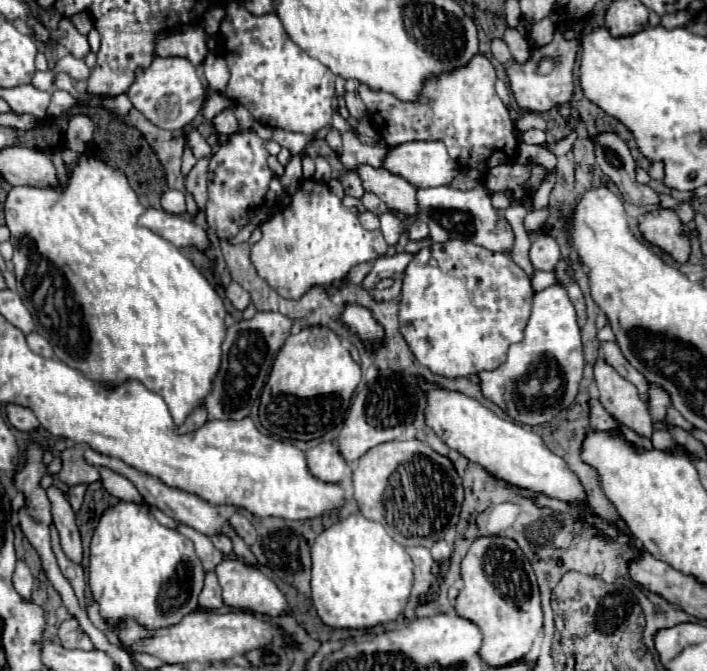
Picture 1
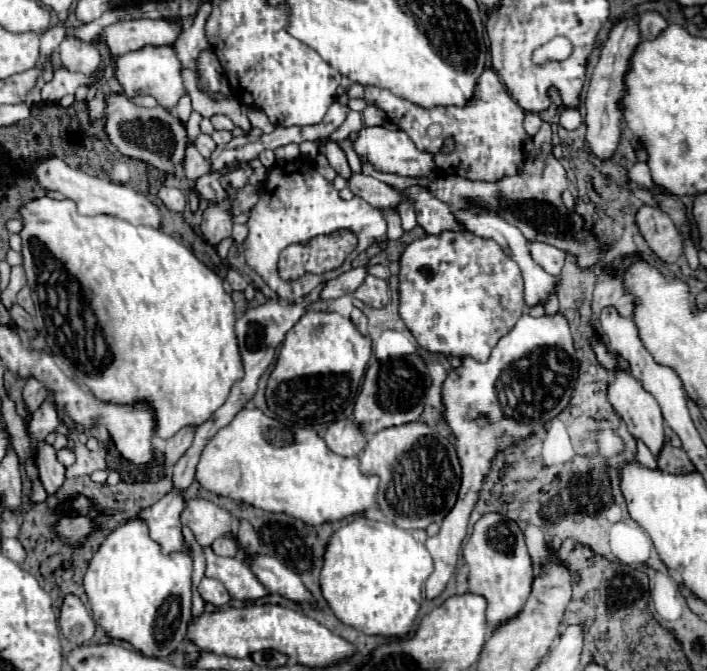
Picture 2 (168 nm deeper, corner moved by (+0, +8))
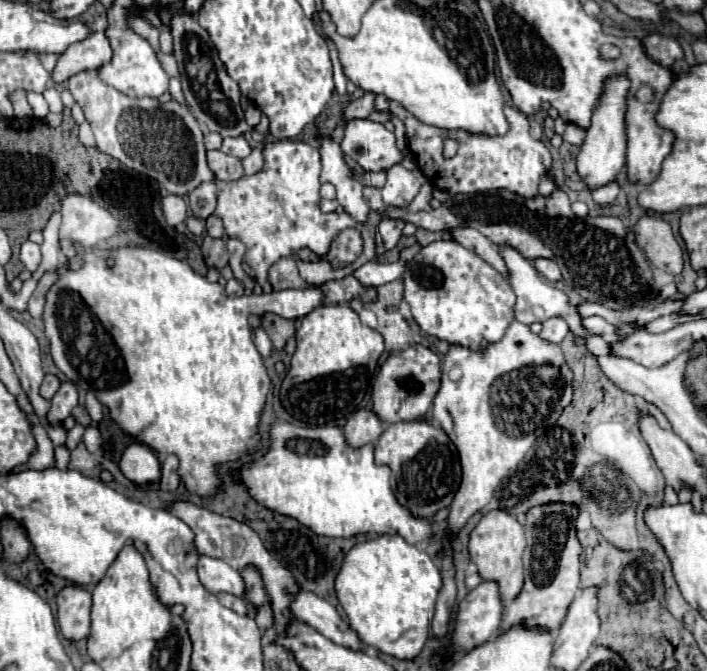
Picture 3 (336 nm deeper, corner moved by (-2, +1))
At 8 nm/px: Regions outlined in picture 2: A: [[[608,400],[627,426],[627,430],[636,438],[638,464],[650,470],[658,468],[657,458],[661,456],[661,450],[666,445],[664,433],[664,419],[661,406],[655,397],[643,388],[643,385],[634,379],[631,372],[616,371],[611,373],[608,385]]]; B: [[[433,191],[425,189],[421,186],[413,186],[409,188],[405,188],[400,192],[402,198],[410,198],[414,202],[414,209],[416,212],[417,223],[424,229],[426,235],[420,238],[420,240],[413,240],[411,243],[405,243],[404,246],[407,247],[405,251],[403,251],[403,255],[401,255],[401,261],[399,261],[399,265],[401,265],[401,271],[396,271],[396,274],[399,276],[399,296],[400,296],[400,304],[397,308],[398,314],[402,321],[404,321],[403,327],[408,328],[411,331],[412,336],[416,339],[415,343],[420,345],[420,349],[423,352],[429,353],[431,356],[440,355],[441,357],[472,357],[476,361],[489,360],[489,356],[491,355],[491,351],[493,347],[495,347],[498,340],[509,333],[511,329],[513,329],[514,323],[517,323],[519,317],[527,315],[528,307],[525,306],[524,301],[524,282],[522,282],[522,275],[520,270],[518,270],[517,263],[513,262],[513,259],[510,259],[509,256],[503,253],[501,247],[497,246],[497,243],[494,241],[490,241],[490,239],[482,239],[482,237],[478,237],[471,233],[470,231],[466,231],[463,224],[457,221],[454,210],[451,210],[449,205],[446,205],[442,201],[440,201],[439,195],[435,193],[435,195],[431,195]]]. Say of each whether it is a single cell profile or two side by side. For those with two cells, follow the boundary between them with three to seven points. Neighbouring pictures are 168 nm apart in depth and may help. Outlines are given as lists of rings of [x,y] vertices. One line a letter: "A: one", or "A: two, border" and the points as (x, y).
A: two, border (636, 440), (639, 439), (656, 458)
B: two, border (465, 230), (445, 230), (438, 234), (426, 234)

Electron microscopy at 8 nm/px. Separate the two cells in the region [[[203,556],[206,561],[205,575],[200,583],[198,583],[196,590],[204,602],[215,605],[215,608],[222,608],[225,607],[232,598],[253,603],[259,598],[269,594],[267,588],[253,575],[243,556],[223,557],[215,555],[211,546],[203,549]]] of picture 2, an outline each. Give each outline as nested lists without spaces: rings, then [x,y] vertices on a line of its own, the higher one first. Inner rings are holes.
[[[210,547],[203,549],[205,557],[205,577],[219,579],[231,598],[253,603],[269,594],[251,572],[243,556],[223,557],[215,555]]]
[[[204,576],[200,583],[198,583],[196,590],[204,602],[215,605],[215,608],[225,607],[232,600],[223,583],[219,579],[212,577]]]

